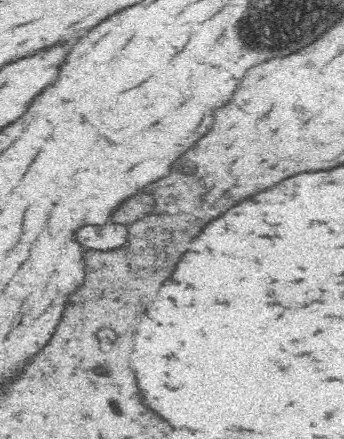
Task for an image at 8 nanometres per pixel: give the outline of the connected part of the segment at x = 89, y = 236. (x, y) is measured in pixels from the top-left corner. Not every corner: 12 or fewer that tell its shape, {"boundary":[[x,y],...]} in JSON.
{"boundary":[[119,223],[87,227],[81,245],[97,251],[123,247],[129,229]]}

